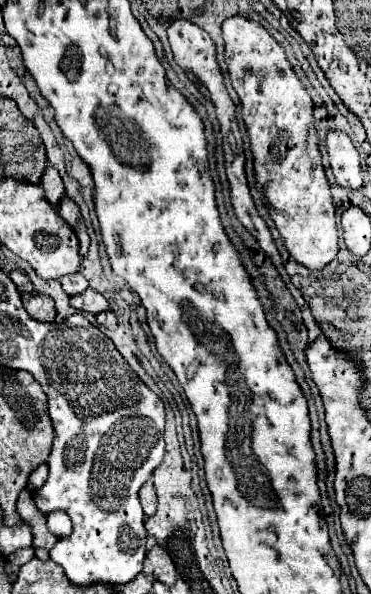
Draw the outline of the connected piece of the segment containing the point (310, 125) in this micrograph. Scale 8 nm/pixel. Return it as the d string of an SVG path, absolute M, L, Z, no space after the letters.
M230 16L222 22L222 36L226 42L226 64L228 64L230 80L242 102L242 118L248 126L250 150L256 168L256 182L268 200L270 216L276 222L284 246L288 248L288 252L294 256L298 264L308 266L312 270L324 268L334 260L338 252L338 226L336 226L336 212L332 202L332 186L322 166L312 98L304 88L304 84L300 82L300 78L296 76L296 72L292 70L286 50L272 38L272 34L262 24L246 16Z

